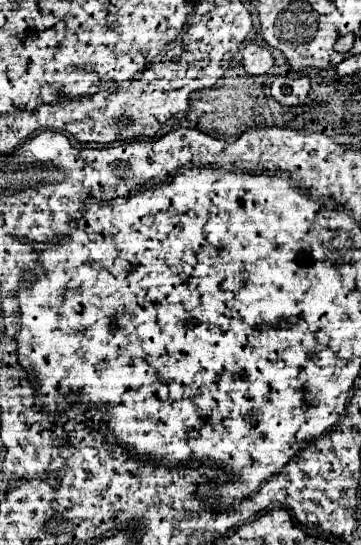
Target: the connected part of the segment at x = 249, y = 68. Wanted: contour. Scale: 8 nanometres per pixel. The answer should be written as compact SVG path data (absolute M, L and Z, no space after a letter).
M248 44L244 48L244 58L242 58L244 70L250 76L260 76L270 72L270 68L274 66L274 58L272 54L264 48L264 46L256 46L256 44Z

